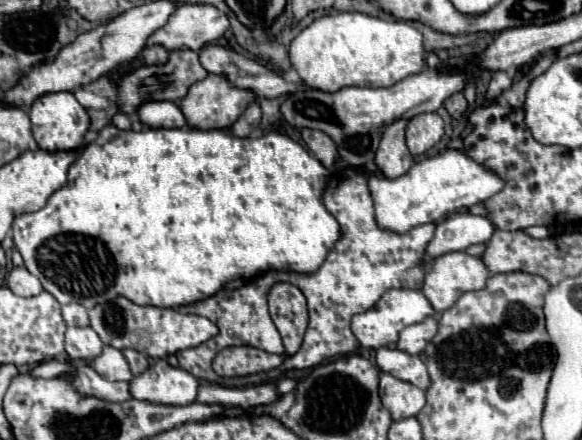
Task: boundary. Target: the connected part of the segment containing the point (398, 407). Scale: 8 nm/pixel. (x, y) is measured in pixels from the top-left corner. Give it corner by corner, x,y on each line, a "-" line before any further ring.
381,373
379,395
381,395
383,407
391,413
395,421
415,417
425,405
425,391
389,373

